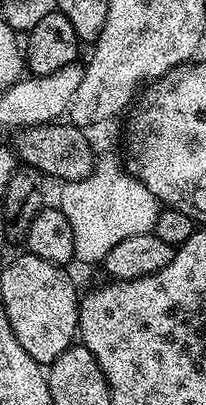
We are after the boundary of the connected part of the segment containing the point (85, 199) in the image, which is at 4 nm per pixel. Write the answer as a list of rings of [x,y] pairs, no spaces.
[[[95,145],[93,152],[96,155],[96,162],[91,174],[84,179],[65,181],[59,187],[61,188],[60,196],[56,202],[59,208],[63,210],[74,233],[74,258],[84,264],[96,263],[97,265],[124,238],[153,231],[157,224],[157,216],[160,213],[161,205],[157,197],[146,188],[144,183],[137,179],[133,173],[126,171],[121,155],[119,158],[112,145]]]

